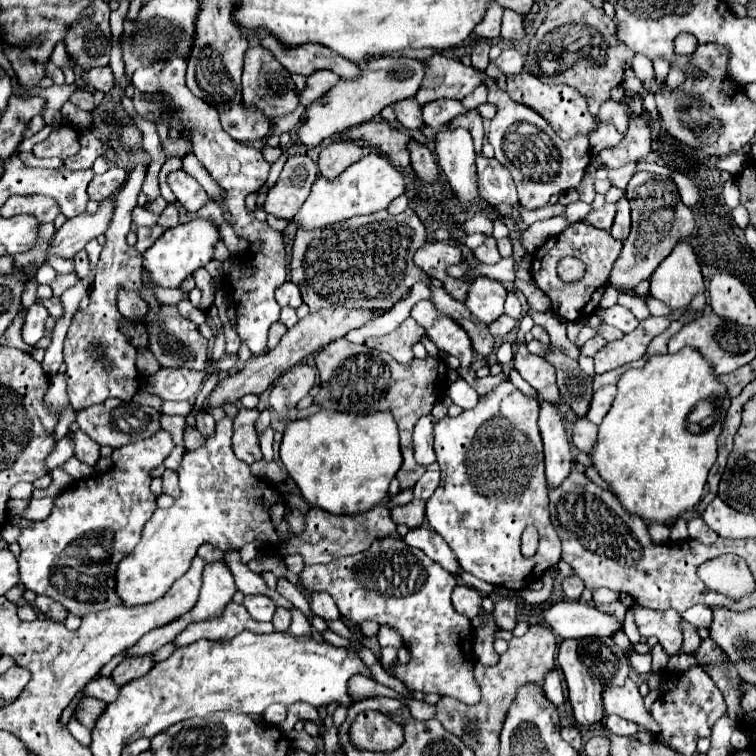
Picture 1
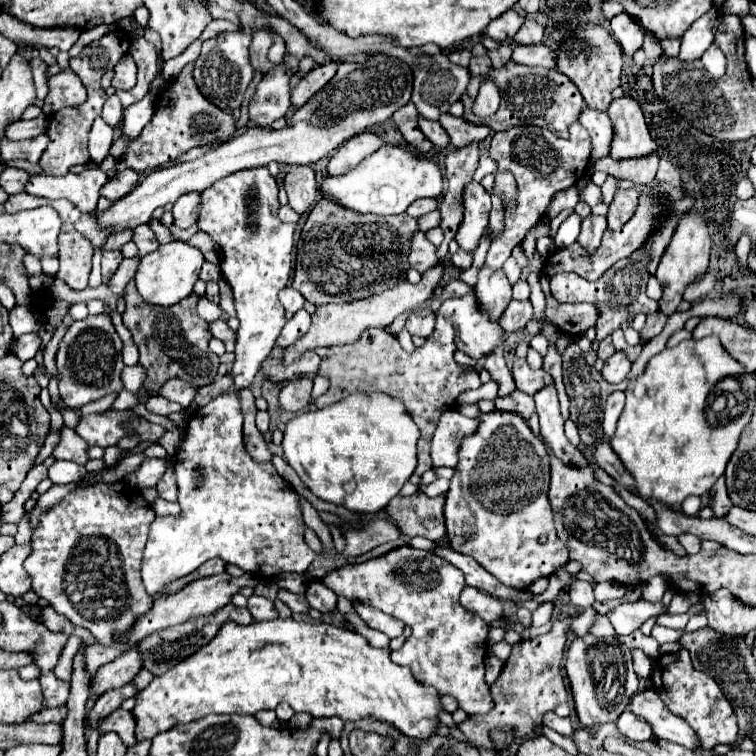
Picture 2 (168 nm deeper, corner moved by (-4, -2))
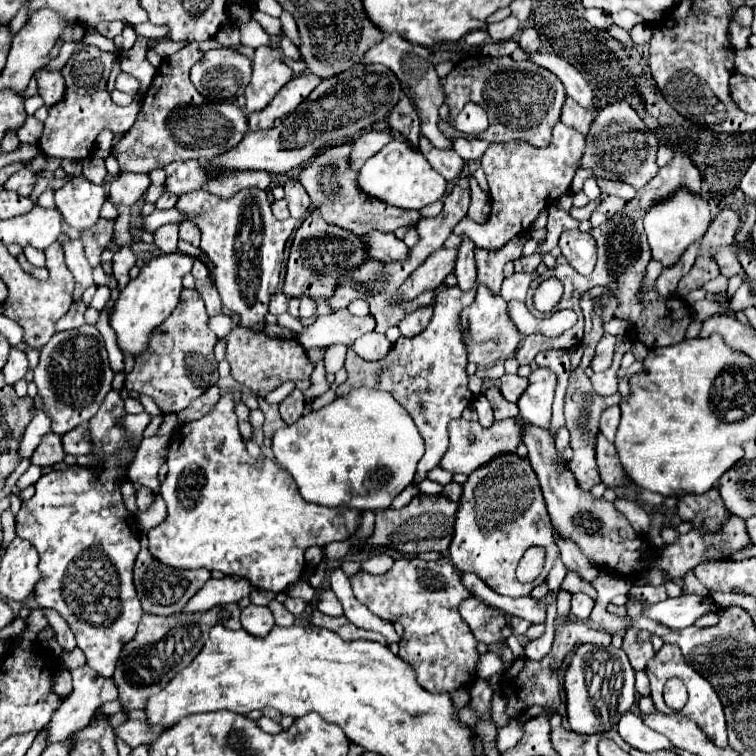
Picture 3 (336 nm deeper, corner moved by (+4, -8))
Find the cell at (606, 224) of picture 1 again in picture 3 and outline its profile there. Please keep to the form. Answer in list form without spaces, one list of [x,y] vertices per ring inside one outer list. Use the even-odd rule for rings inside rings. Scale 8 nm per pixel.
[[[580,229],[564,231],[560,235],[560,249],[566,261],[580,273],[590,275],[596,263],[596,239]]]

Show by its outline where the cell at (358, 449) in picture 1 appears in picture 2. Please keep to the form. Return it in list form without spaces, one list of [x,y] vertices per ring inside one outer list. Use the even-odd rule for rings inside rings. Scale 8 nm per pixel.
[[[352,393],[344,401],[294,417],[286,425],[282,449],[288,465],[316,497],[368,515],[382,511],[416,471],[418,439],[420,429],[400,399],[386,393]],[[348,481],[356,481],[352,493],[344,489]]]

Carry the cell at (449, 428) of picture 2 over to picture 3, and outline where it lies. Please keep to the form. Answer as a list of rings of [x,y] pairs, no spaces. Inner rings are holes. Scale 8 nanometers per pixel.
[[[454,419],[448,423],[448,433],[450,433],[450,447],[444,453],[440,467],[450,473],[464,473],[464,475],[470,475],[476,467],[488,463],[492,455],[500,455],[502,451],[516,451],[520,443],[520,429],[516,427],[516,423],[512,423],[512,419],[494,421],[490,427],[482,427],[478,421]]]

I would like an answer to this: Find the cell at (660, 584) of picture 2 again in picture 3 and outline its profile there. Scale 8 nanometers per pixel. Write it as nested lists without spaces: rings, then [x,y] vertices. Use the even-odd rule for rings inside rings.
[[[728,515],[728,519],[722,523],[720,531],[706,531],[706,529],[692,529],[686,535],[680,535],[680,539],[672,545],[668,545],[656,563],[656,569],[652,567],[648,571],[648,583],[654,587],[664,585],[666,581],[674,581],[678,577],[682,577],[688,569],[694,569],[698,563],[704,563],[708,559],[720,559],[720,555],[728,557],[730,553],[742,549],[744,545],[750,545],[752,541],[748,539],[748,533],[744,531],[744,519],[736,517],[736,515]]]

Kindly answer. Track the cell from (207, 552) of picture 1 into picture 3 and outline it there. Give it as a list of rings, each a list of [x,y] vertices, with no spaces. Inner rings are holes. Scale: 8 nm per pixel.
[[[142,547],[136,557],[134,567],[134,585],[142,599],[142,609],[152,615],[172,615],[178,613],[184,603],[210,579],[210,571],[172,571],[172,567],[164,567],[162,563],[156,563],[152,555],[148,555],[148,549]]]

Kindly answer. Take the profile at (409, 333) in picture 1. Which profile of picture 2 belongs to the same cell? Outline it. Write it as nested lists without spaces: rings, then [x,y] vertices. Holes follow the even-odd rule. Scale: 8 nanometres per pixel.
[[[430,313],[430,315],[426,315],[426,317],[410,315],[410,317],[408,317],[408,321],[406,321],[406,329],[408,329],[412,335],[428,337],[428,335],[434,331],[434,323],[436,323],[434,313]]]

